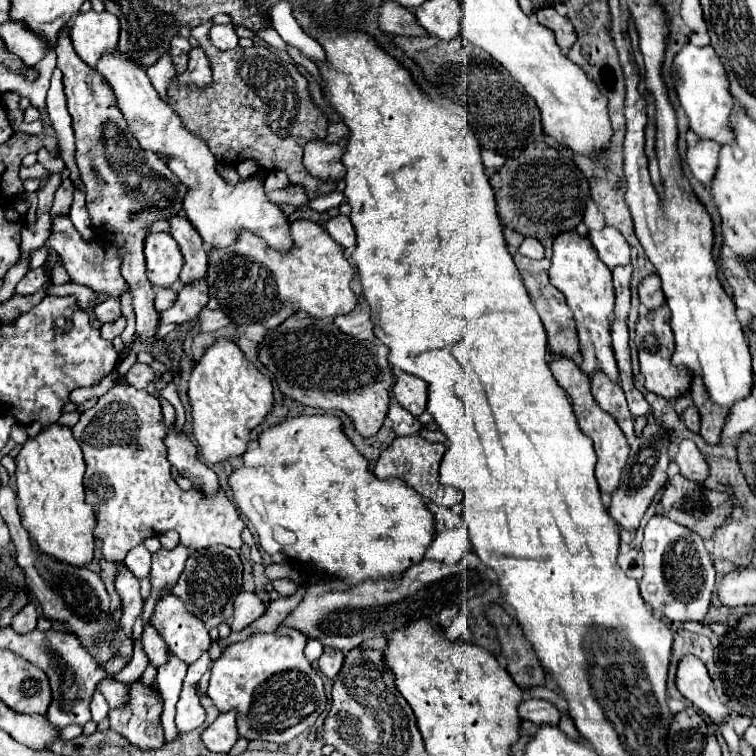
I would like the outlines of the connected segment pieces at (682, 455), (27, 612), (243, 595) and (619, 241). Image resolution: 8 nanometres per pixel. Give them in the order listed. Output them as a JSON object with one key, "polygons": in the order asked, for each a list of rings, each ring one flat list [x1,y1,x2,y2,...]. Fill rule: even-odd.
{"polygons":[[[682,440,678,444,676,464,680,468,680,474,688,480,704,482,708,476,708,464,692,440]],[[30,602,22,612,18,612,18,616,12,622,12,628,20,634,28,634,36,630,36,620,38,620,38,612,36,612,34,602]],[[240,592,240,596,236,596,234,622,230,624,230,628,232,630,242,630,242,628,250,626,262,614,264,614,262,600,256,594,252,594,252,592]],[[606,226,602,230,590,230,588,238,594,244,594,248,598,250,600,260,608,268,630,262,630,246,624,240,624,236,620,234,620,230]]]}

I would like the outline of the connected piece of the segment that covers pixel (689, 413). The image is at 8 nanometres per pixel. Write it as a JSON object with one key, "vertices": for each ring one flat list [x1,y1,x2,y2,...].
{"vertices":[[690,406,690,408,682,414,682,420,684,420,684,424,686,424,686,428,688,428,690,432,698,434,698,430,700,430,700,416,698,416,696,406]]}

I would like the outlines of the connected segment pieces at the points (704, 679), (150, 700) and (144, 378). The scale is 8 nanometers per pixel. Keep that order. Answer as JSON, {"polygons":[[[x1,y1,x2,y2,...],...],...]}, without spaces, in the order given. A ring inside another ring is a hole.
{"polygons":[[[684,656,678,666,676,686,684,698,688,698,696,708,700,708,708,718,722,726,732,720,732,710,718,696,712,678,708,676,706,666,696,656]],[[140,682,132,684,130,690,130,702,126,704,126,708,118,708,118,710,110,710,110,730,124,736,134,748,140,750,158,750,164,746,164,730,160,724,160,712,164,708,164,700,160,696,160,692,156,688,148,688]],[[134,364,134,366,128,370,128,374,126,374,126,382,128,382,130,386,138,388,138,390,146,388,146,384,148,384,152,378,154,378,154,372,152,372,150,366,146,366,146,364]]]}

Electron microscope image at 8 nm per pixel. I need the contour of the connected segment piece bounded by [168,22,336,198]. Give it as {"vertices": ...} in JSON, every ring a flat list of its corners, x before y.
{"vertices":[[206,22,192,28,192,38,200,42,208,56,214,86,202,92,174,86,168,90,172,98,170,106,180,114,184,126,202,138,220,162,236,164,252,158,266,172,286,172,290,182,302,184,310,198,332,194,336,184,318,182,302,166,302,146,312,138,326,138,328,128,326,114,320,112,308,94,306,78,294,64,284,62,276,52,262,46,238,46,228,52,212,48,208,42,210,26,212,24]]}

